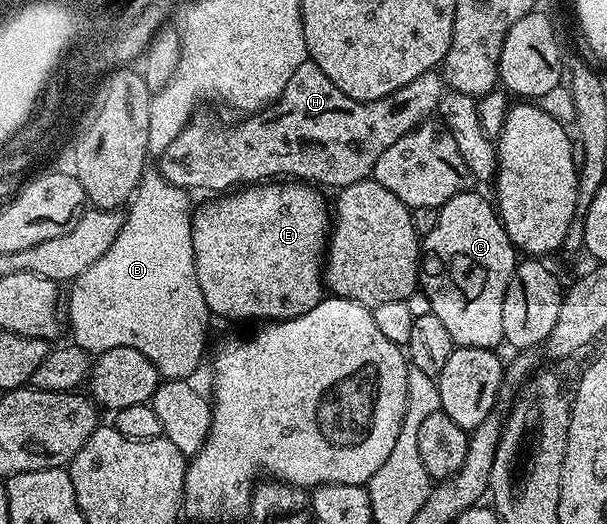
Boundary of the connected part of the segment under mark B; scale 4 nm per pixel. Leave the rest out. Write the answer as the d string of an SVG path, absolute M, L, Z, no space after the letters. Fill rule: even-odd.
M145 170L144 175L140 178L140 184L136 186L136 193L132 196L126 207L124 215L124 224L120 226L120 232L114 237L114 243L86 269L77 276L71 284L72 292L66 295L66 323L72 326L71 342L82 350L89 353L99 353L106 349L115 347L129 347L138 349L138 353L146 356L153 365L158 369L161 380L165 379L186 379L191 380L192 374L200 367L200 358L204 355L204 326L210 320L210 312L206 301L202 297L202 289L198 289L198 277L196 276L196 266L194 265L194 245L192 244L192 221L190 218L190 207L188 211L189 192L183 191L178 185L170 185L160 175L159 170Z

